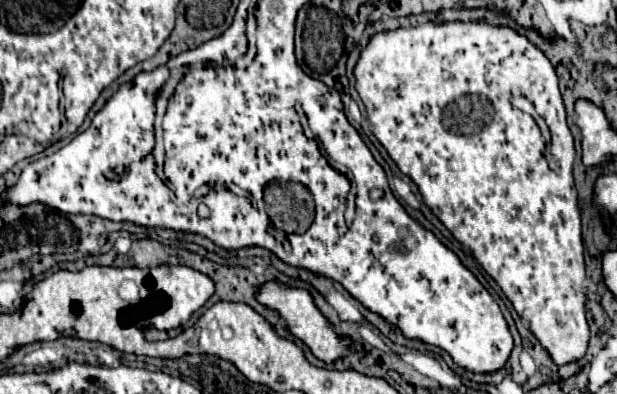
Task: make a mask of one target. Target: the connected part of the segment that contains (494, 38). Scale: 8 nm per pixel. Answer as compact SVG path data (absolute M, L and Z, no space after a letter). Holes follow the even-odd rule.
M424 23L416 27L396 29L388 33L378 33L370 37L368 47L360 53L360 59L354 69L356 75L356 89L360 99L366 105L368 121L374 127L376 139L388 149L388 155L398 165L402 173L406 173L418 187L424 203L432 209L432 213L444 223L444 227L464 245L472 251L476 261L484 267L484 271L502 287L504 295L514 305L516 313L530 323L530 331L540 341L540 345L550 353L552 361L556 365L566 365L582 359L588 351L590 343L590 327L586 319L586 293L584 293L584 281L586 281L586 267L584 267L584 245L582 245L582 223L580 223L580 211L578 211L578 197L574 179L572 179L572 163L576 158L574 137L566 125L566 111L558 89L558 77L554 73L552 63L546 59L546 55L536 49L526 37L520 37L516 31L508 27L492 27L486 23ZM512 97L526 97L535 107L536 113L544 119L550 134L542 134L534 117L528 113L522 113L520 109L512 107Z

